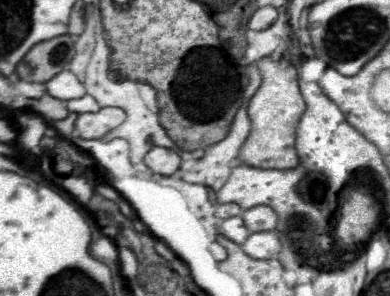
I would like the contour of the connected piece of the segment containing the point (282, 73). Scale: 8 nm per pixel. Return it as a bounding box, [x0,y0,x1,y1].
[238,58,304,170]

